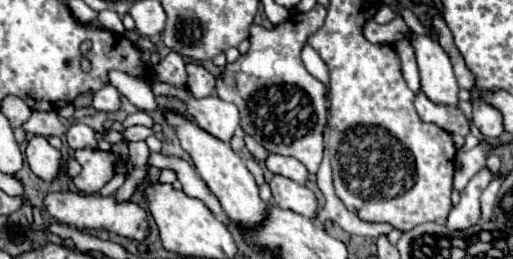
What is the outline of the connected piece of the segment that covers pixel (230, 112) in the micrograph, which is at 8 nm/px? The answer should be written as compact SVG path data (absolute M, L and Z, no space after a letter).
M155 81L151 85L151 89L157 97L177 97L179 101L185 103L187 115L195 125L199 125L203 131L211 133L213 137L217 137L225 143L231 141L231 137L239 125L239 113L233 103L227 103L227 101L219 99L217 95L197 99L197 97L189 95L185 89L179 89L179 87L163 83L163 81Z

